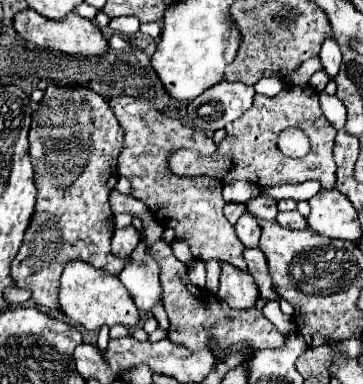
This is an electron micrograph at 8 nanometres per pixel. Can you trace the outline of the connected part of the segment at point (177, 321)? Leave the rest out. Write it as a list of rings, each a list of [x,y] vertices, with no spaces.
[[[159,240],[149,248],[149,254],[161,266],[161,286],[163,286],[163,304],[169,314],[169,332],[167,336],[175,344],[183,344],[189,350],[209,350],[209,340],[219,340],[219,348],[229,348],[235,342],[249,342],[255,350],[263,348],[281,348],[285,336],[275,328],[273,322],[265,318],[265,314],[257,308],[253,310],[233,310],[225,306],[225,302],[217,300],[209,290],[197,288],[189,282],[185,264],[179,262],[167,242]]]

